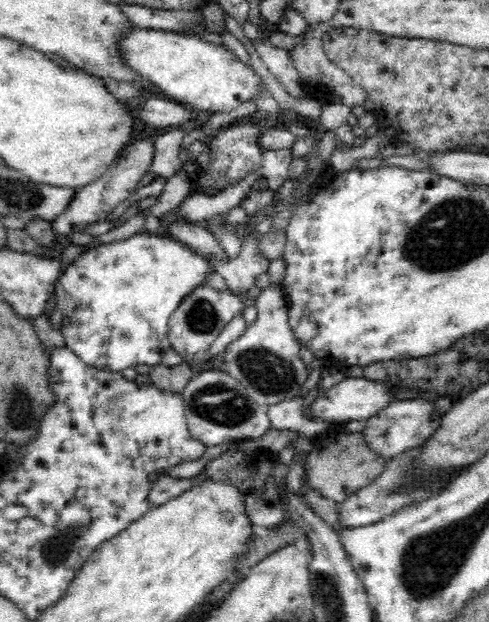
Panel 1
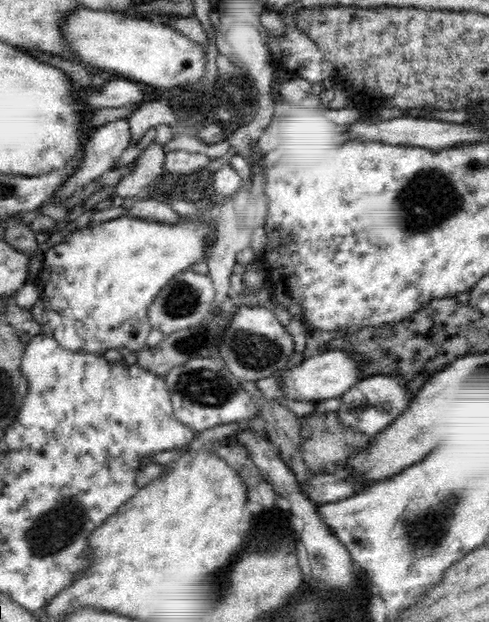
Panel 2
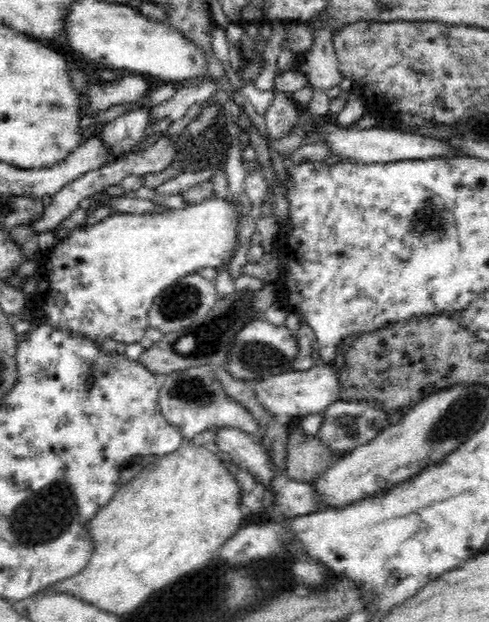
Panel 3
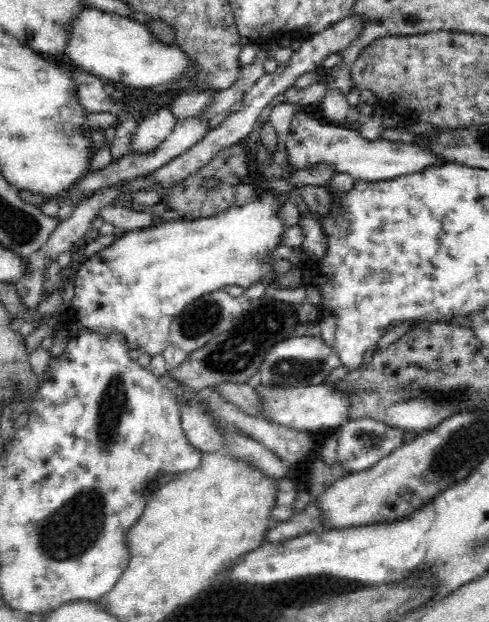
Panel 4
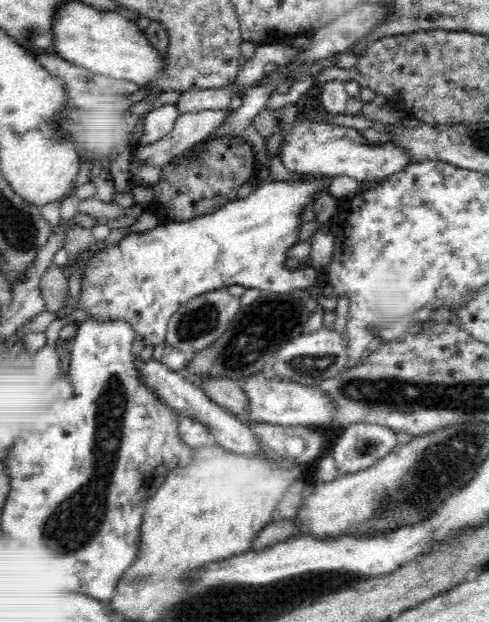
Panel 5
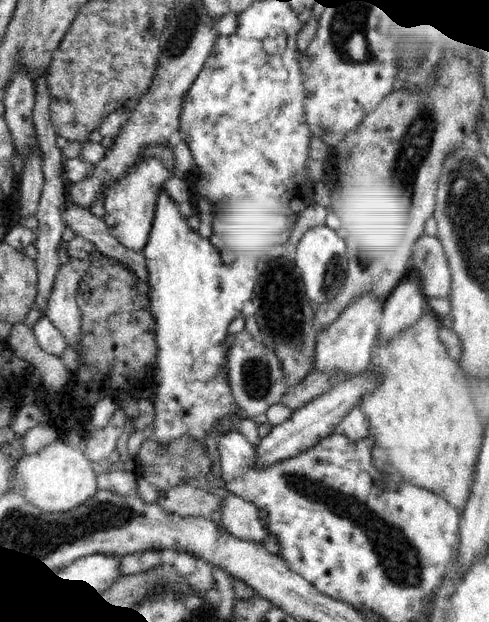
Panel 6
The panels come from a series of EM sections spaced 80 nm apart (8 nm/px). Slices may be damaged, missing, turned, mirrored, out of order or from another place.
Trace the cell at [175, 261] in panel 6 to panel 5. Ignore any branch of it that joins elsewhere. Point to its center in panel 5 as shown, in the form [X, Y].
[144, 280]

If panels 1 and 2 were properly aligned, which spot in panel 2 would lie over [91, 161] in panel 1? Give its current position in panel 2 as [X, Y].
[61, 149]

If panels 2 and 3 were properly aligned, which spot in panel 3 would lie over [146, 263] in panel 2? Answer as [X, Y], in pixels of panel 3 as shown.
[148, 262]

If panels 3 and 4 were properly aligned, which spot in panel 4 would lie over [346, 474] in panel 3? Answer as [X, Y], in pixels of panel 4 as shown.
[370, 488]

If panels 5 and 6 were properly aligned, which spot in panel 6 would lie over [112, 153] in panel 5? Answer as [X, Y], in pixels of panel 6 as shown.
[66, 400]

